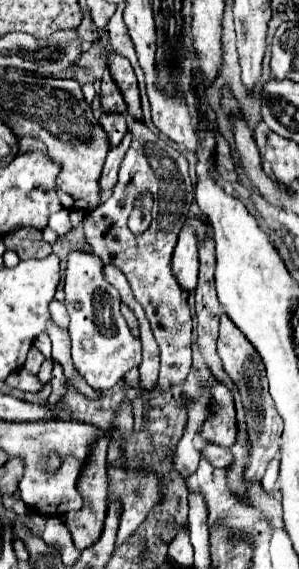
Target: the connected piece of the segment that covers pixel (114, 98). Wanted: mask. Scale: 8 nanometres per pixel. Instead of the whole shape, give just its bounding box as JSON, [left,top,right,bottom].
[101,70,127,112]

